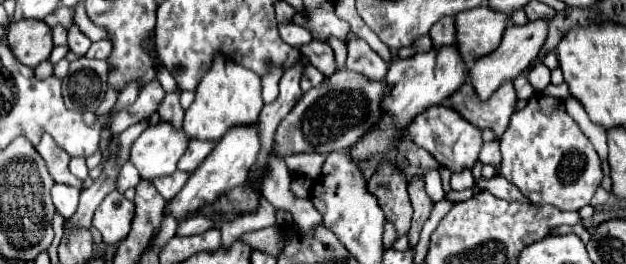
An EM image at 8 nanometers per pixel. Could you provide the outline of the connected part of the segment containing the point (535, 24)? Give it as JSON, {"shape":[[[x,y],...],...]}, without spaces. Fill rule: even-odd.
{"shape":[[[546,19],[530,21],[524,27],[518,27],[512,21],[506,25],[504,37],[502,37],[502,43],[498,45],[498,49],[494,49],[492,53],[480,57],[478,61],[474,61],[474,65],[468,69],[466,83],[470,83],[474,87],[474,93],[480,101],[486,101],[504,81],[516,79],[536,59],[538,49],[542,47],[542,41],[546,39],[546,27],[548,27]]]}

